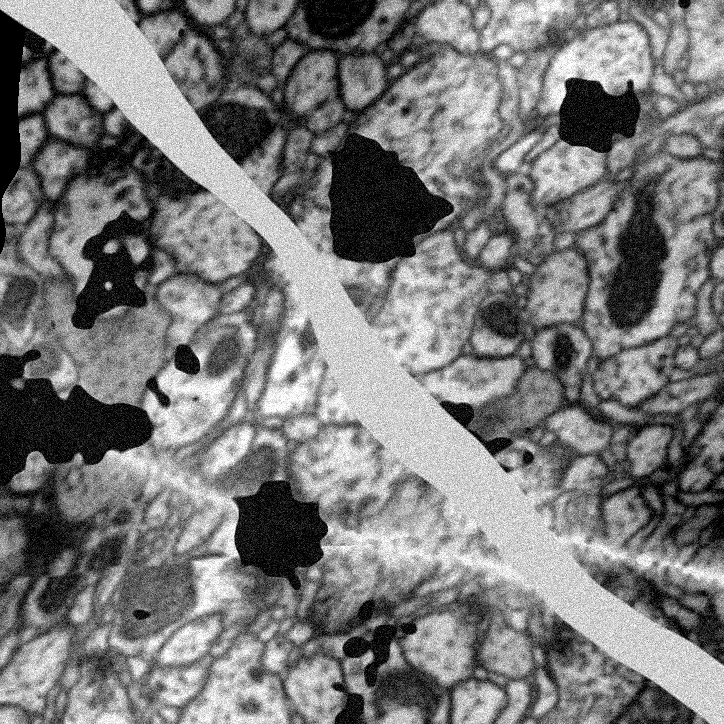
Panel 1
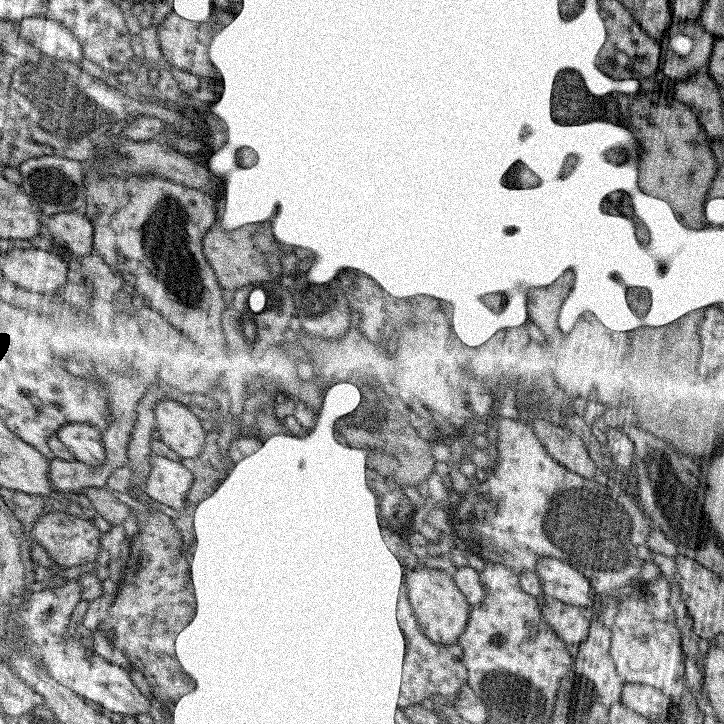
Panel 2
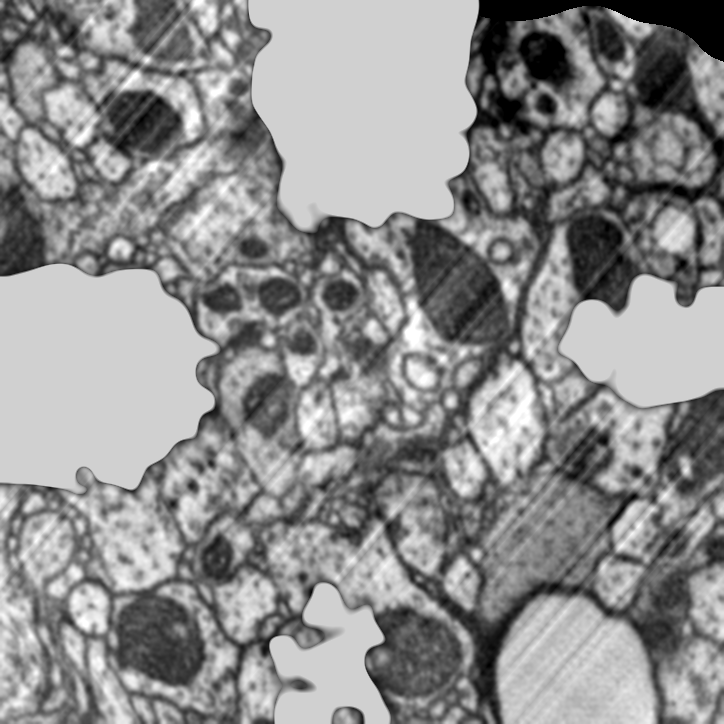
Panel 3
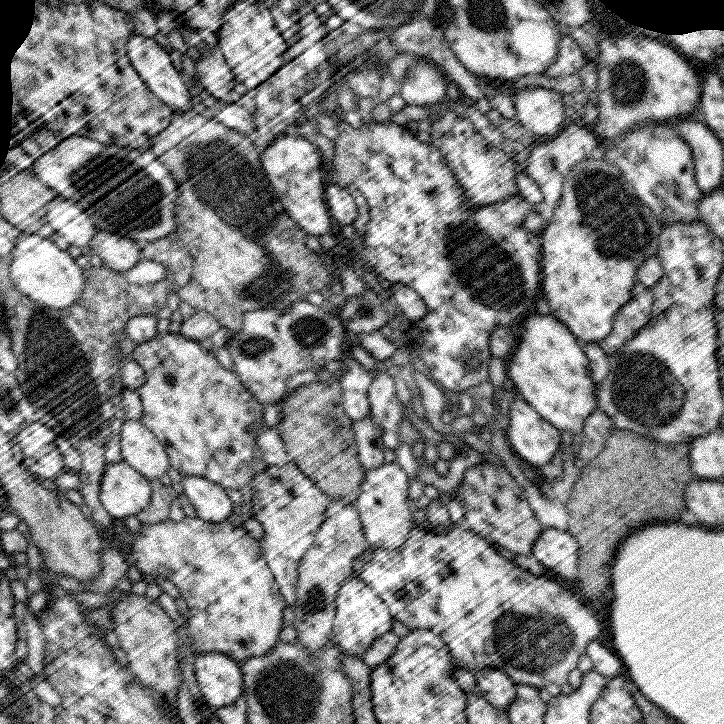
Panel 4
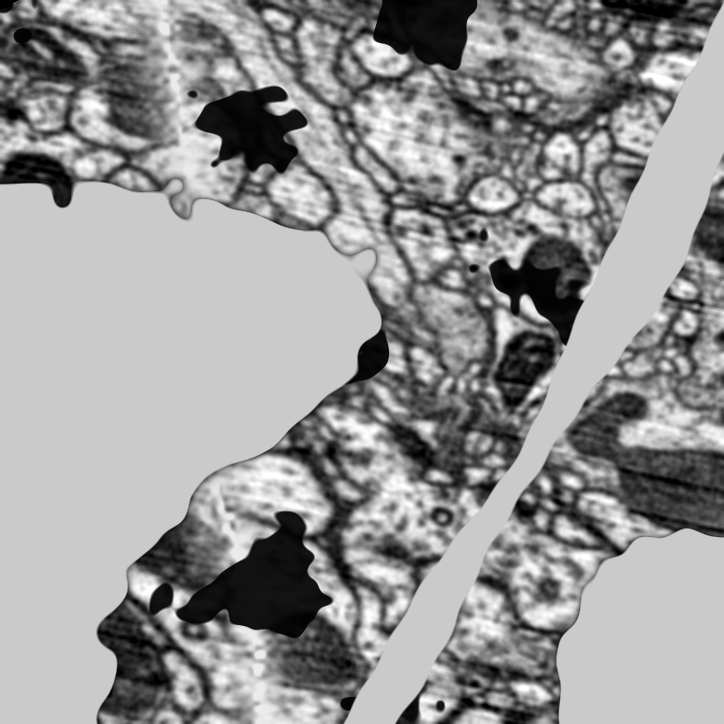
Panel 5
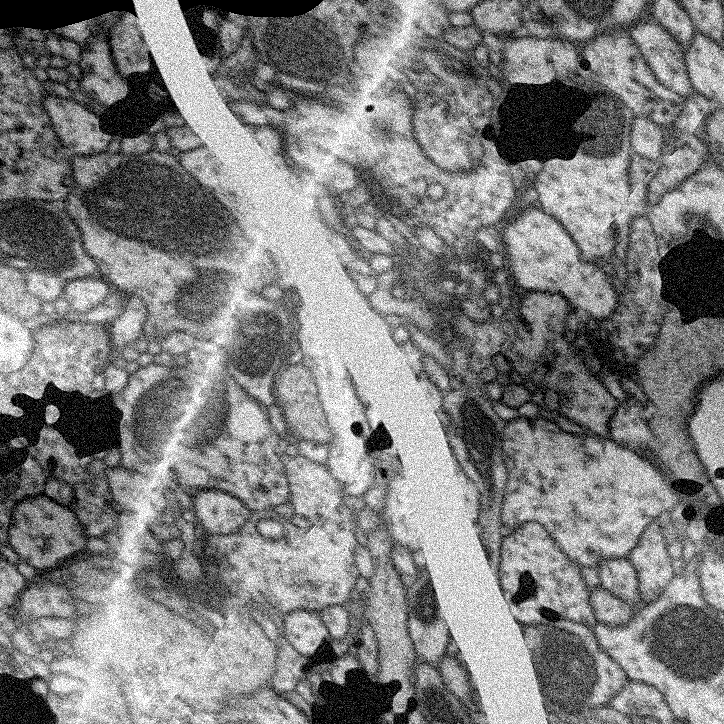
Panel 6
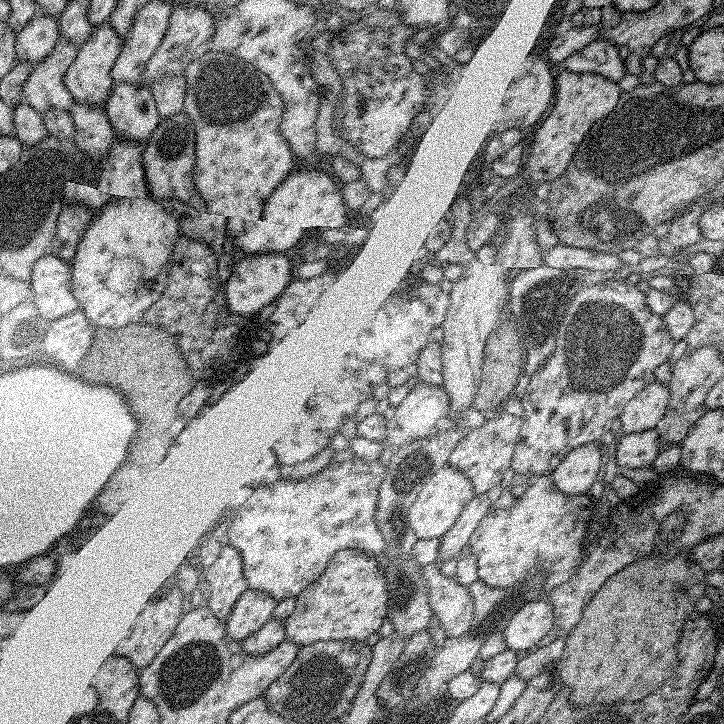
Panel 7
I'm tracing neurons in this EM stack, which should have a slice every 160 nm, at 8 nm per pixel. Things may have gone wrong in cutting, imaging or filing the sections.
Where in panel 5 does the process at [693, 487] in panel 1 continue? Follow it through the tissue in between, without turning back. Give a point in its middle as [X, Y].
[634, 126]

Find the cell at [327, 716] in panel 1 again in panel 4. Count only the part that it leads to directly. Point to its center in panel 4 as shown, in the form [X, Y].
[362, 618]

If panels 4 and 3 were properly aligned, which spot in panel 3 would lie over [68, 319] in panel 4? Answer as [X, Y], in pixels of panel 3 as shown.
[48, 219]

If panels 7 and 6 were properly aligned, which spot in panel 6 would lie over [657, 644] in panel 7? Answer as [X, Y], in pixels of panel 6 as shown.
[141, 699]

